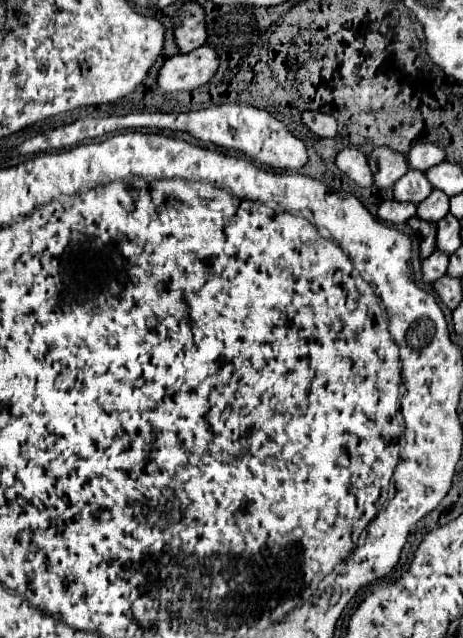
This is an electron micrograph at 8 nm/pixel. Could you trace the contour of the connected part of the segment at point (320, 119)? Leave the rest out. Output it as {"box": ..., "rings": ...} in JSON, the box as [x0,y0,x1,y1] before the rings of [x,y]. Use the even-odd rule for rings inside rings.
{"box":[303,111,337,137],"rings":[[[305,111],[303,123],[319,137],[335,137],[337,135],[337,121],[335,121],[335,117],[327,115],[327,113]]]}

